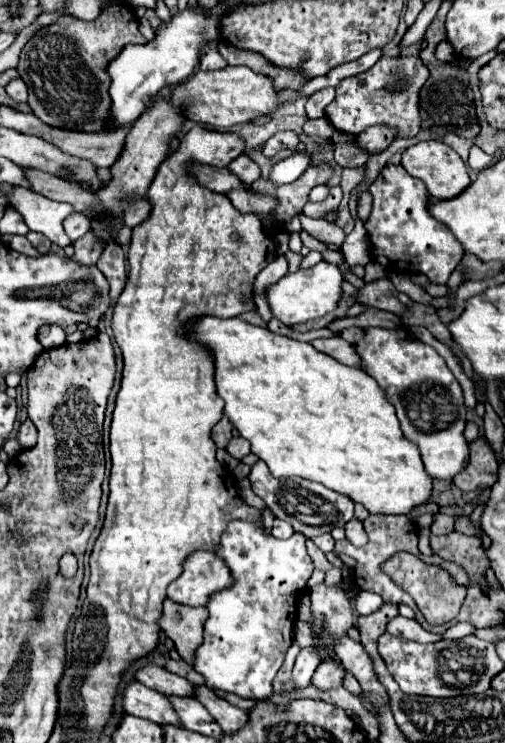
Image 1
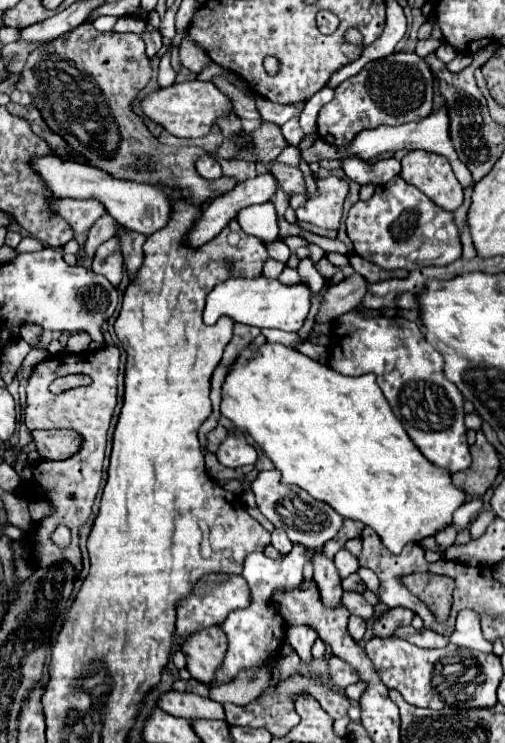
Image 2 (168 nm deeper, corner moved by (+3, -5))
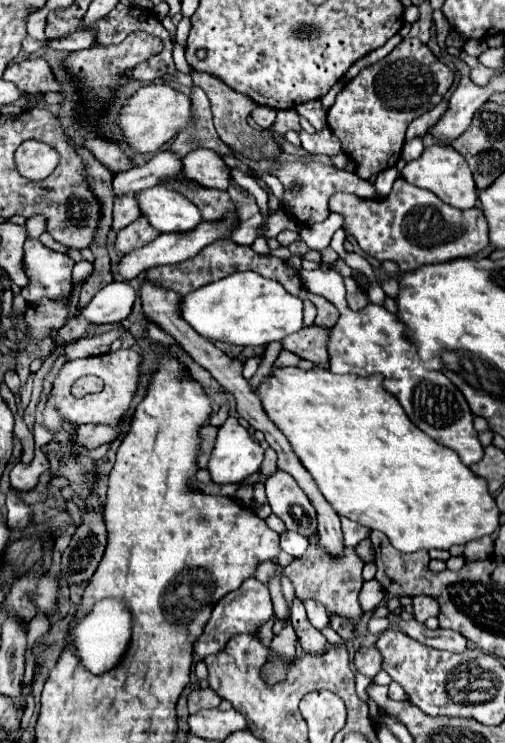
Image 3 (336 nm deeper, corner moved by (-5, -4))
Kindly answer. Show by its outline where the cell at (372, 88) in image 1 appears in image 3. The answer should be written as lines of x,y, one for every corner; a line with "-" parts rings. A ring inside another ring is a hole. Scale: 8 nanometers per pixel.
408,38
382,62
364,68
346,84
328,110
328,128
340,140
342,152
356,162
356,174
360,178
368,180
400,160
408,124
440,104
452,80
454,72
426,44
418,38
-
388,78
392,78
392,86
388,86

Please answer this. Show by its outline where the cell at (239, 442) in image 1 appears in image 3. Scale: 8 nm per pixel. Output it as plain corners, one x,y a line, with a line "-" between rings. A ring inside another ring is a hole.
228,416
220,426
218,440
208,464
210,476
218,484
240,484
252,472
258,472
264,450
254,442
238,418

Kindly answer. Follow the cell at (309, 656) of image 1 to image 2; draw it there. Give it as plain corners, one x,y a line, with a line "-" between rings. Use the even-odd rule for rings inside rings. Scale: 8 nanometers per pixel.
296,625
288,631
288,639
292,643
292,647
296,649
296,653
300,655
302,661
310,663
312,661
312,655
310,655
310,649
314,645
314,641
318,639
318,633
308,627
308,625

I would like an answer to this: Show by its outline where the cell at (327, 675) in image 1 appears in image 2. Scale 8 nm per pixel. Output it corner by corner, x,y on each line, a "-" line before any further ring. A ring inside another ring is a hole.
332,657
328,665
330,665
330,677
338,687
348,687
348,685
360,681
356,669
352,665
348,665
346,661
342,661
338,657

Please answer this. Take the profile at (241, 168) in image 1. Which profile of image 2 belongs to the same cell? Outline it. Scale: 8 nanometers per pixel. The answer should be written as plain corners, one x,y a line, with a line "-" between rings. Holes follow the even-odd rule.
80,25
30,53
18,89
34,95
48,127
64,137
88,165
98,167
116,179
140,183
160,183
170,189
190,187
194,205
216,199
236,183
228,177
214,181
200,179
192,165
192,155
202,155
200,147
162,145
132,111
132,101
150,81
150,59
144,53
144,41
134,33
100,33
94,27

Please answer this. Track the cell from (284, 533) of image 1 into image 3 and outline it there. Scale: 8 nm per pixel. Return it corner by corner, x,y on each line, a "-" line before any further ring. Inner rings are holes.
290,530
280,534
280,546
284,552
288,552
290,556
302,556
308,548
308,538
304,538
302,534
292,534

